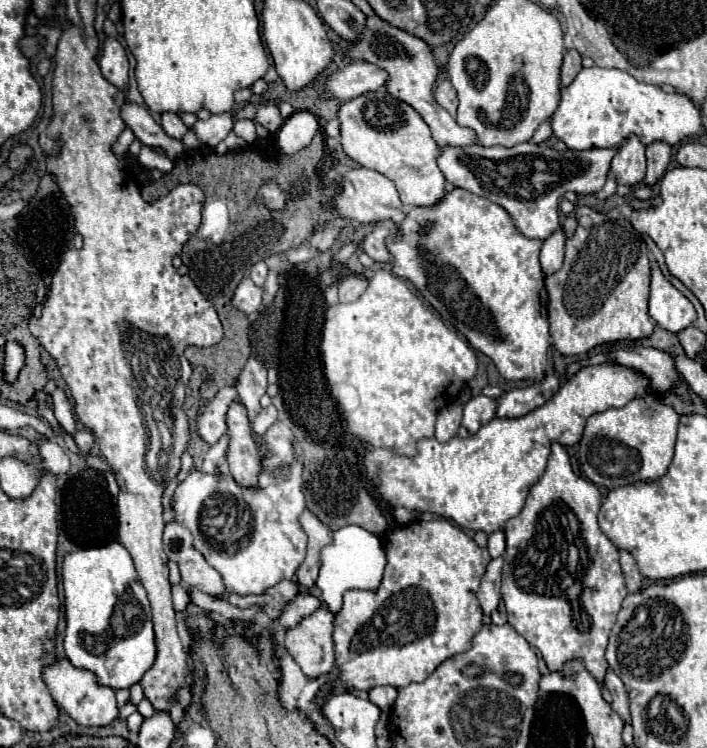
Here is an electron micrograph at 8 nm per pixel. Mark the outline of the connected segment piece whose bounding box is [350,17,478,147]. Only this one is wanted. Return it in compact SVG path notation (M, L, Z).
M368 17L366 31L358 39L358 43L352 45L350 57L370 61L388 71L390 73L390 81L386 83L388 93L394 95L396 99L402 99L404 103L410 103L426 119L440 147L468 147L468 145L478 143L476 133L470 127L460 127L456 119L448 111L444 111L434 99L432 85L436 81L438 67L436 67L436 61L432 57L432 49L428 47L428 43L422 43L422 39L388 25L380 17Z

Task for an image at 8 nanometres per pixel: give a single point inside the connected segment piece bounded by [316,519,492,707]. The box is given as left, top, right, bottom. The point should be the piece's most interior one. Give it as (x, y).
(434, 565)

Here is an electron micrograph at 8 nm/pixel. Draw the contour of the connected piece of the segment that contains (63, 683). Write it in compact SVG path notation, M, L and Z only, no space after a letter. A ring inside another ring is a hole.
M66 657L56 659L54 663L42 669L42 679L60 709L64 709L78 725L82 727L106 727L118 717L116 695L112 687L104 687L98 683L96 675L88 669L74 667Z

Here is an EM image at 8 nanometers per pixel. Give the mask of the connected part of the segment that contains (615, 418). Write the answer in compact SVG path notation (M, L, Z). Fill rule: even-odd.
M652 391L628 401L624 407L590 415L578 449L582 471L590 481L606 489L630 485L638 479L650 481L662 477L672 463L678 419L680 415Z

